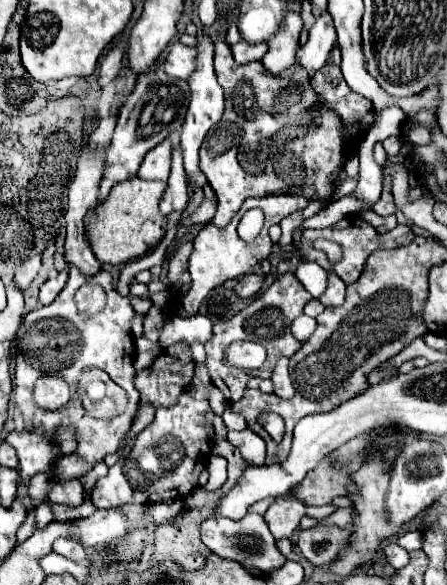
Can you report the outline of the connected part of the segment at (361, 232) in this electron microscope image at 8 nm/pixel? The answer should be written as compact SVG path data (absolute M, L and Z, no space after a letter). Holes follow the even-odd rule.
M348 216L348 218L336 222L336 224L328 226L328 228L322 228L322 230L304 230L302 242L300 242L300 248L298 248L298 250L302 252L302 258L304 258L304 260L314 260L314 262L320 264L324 270L334 270L346 284L352 284L352 282L356 282L356 280L360 278L360 274L362 274L362 270L364 270L364 266L366 266L366 260L368 260L368 256L370 256L374 250L402 246L402 244L408 244L412 238L414 238L414 232L412 232L410 226L404 226L404 224L402 224L402 226L396 226L394 230L390 230L390 232L378 234L376 228L370 226L368 222L364 222L362 218L358 218L358 216ZM318 238L326 238L326 240L338 242L338 244L342 246L342 258L340 258L340 262L336 262L336 264L332 264L332 266L328 264L326 254L324 254L322 250L316 250L316 248L314 248L314 240L318 240Z

